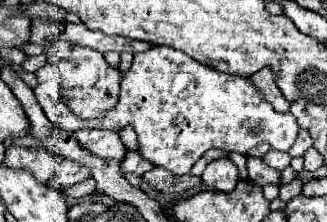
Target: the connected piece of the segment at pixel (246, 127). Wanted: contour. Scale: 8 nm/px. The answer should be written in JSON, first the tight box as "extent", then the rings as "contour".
{"extent":[36,45,300,175],"contour":[[[166,45],[150,47],[148,51],[134,55],[130,69],[122,77],[122,91],[116,107],[94,121],[82,121],[66,107],[60,95],[62,79],[54,63],[40,67],[36,79],[36,99],[54,125],[68,133],[84,127],[120,131],[126,125],[132,125],[138,135],[138,153],[146,161],[164,167],[174,175],[186,175],[212,147],[246,155],[252,147],[270,143],[272,149],[288,151],[300,131],[294,115],[290,115],[290,111],[274,111],[274,107],[262,99],[258,87],[252,87],[248,77],[224,75],[222,71],[196,63],[196,59]]]}

